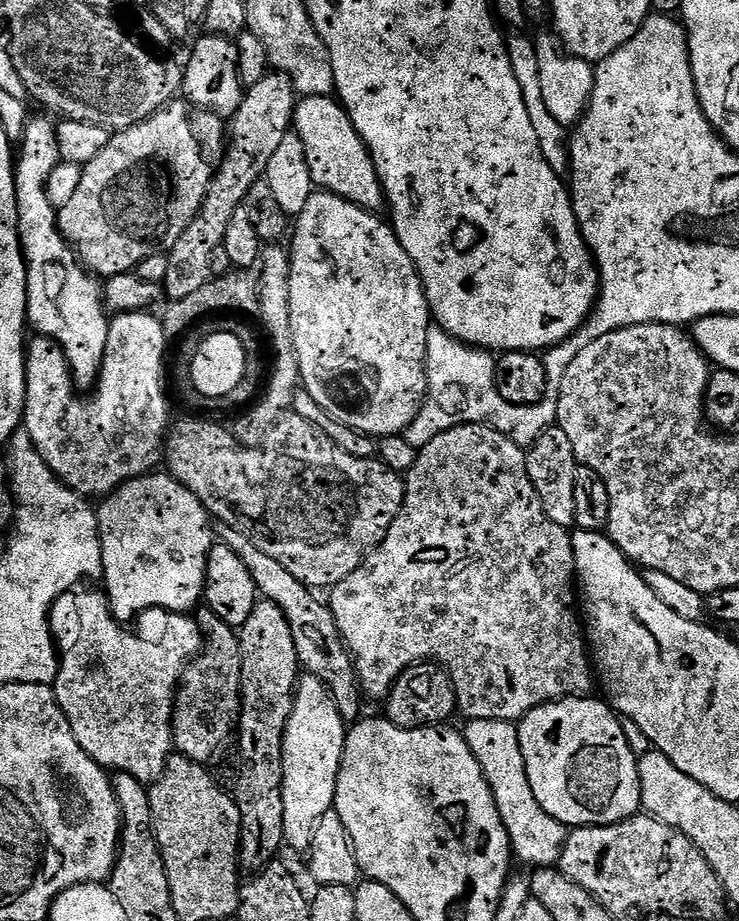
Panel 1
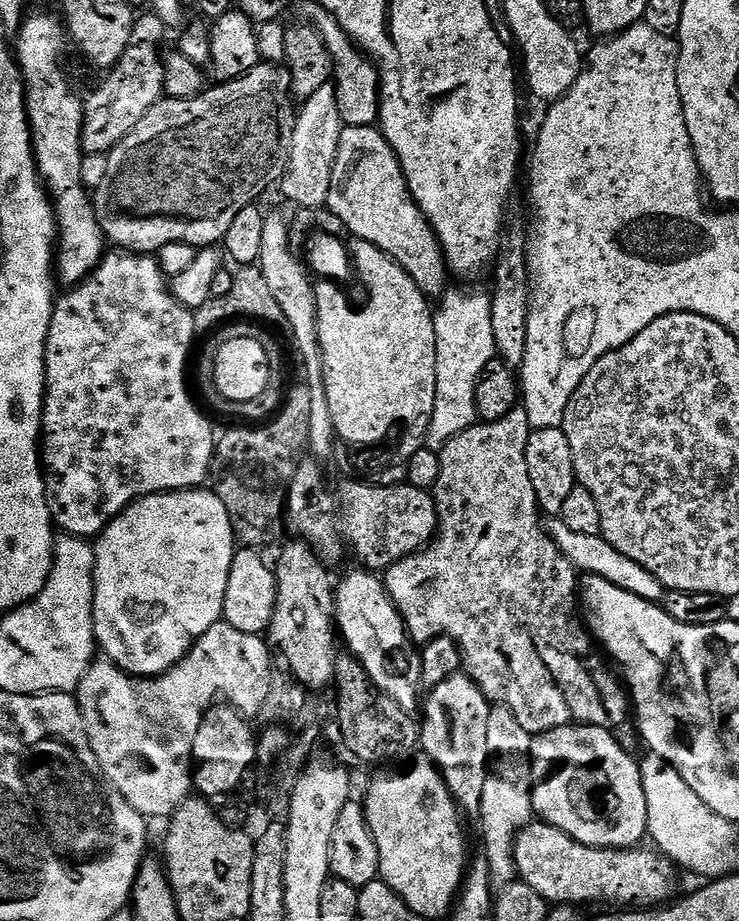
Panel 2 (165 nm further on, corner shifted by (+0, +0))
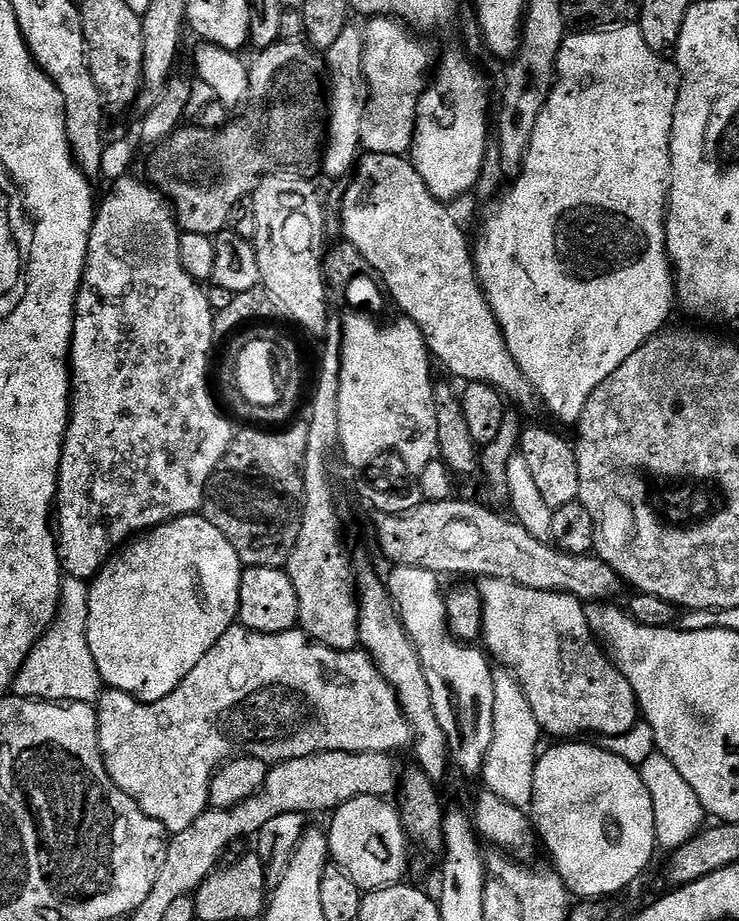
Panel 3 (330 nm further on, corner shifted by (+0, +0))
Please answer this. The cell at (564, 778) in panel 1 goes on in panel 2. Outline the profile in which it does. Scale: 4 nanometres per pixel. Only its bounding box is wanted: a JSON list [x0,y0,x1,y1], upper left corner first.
[532,724,648,848]

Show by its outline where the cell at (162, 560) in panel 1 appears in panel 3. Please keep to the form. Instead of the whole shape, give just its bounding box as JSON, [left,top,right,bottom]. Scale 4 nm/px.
[88,514,241,704]

